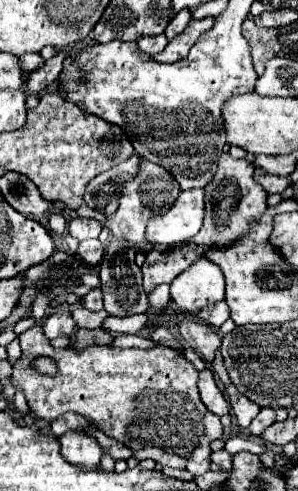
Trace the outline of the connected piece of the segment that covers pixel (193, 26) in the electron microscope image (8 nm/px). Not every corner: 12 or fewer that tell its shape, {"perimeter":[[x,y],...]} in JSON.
{"perimeter":[[214,18],[190,20],[184,32],[170,40],[158,62],[182,60]]}

